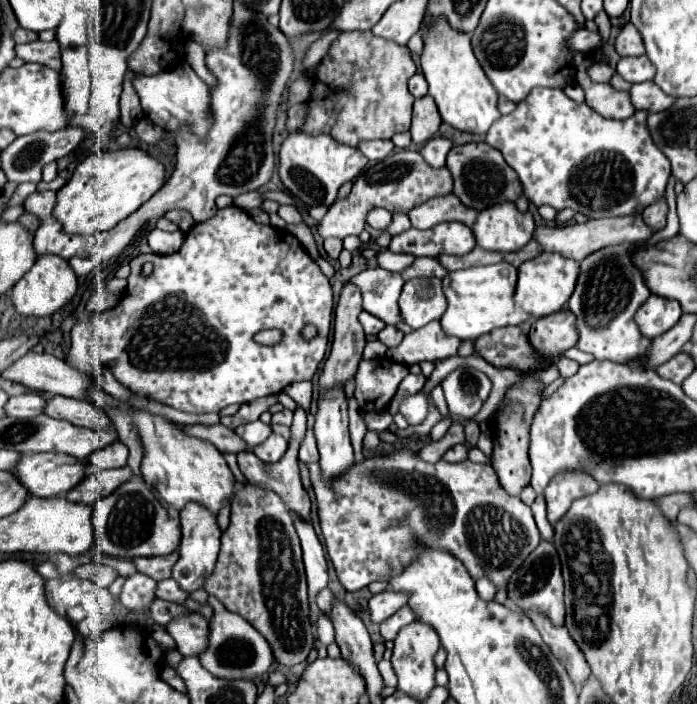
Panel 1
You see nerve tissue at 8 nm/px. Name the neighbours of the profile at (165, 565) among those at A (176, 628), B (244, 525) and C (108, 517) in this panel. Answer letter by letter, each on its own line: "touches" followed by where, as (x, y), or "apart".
A: apart
B: apart
C: touches (154, 555)

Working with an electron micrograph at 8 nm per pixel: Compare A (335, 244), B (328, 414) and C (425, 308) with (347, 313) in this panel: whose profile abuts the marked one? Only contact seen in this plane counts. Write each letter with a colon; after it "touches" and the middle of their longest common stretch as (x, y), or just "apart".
A: apart
B: touches (332, 386)
C: apart

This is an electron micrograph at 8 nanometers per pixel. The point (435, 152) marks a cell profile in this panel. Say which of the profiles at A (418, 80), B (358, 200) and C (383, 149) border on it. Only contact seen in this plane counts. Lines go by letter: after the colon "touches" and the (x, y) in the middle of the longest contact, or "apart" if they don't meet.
A: apart
B: touches (427, 161)
C: apart

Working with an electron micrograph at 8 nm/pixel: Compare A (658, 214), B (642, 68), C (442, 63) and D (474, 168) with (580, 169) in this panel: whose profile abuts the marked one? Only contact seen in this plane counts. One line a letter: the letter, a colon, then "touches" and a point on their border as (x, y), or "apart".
A: touches (652, 202)
B: apart
C: touches (492, 124)
D: touches (507, 163)

